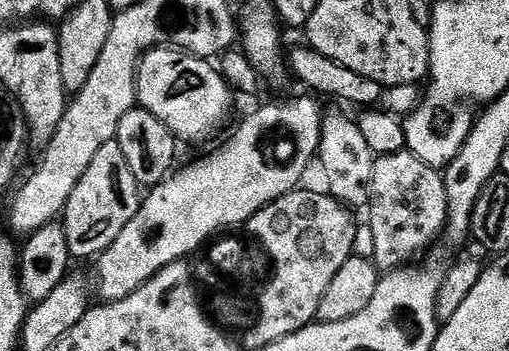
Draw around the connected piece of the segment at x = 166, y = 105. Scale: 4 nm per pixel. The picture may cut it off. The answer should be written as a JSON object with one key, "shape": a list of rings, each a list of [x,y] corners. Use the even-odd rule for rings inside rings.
{"shape":[[[149,50],[138,62],[137,105],[152,112],[179,143],[206,142],[230,118],[232,91],[207,59],[191,58],[181,50]]]}

